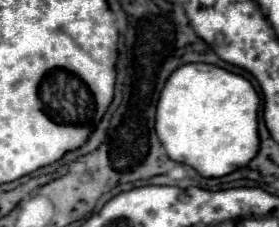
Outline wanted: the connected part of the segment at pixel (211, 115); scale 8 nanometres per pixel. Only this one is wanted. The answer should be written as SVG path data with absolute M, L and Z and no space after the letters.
M185 64L179 66L171 78L165 82L157 104L155 132L163 142L169 158L195 168L205 178L221 178L247 166L259 152L259 132L257 132L257 108L259 96L249 80L239 74L227 72L213 64Z

